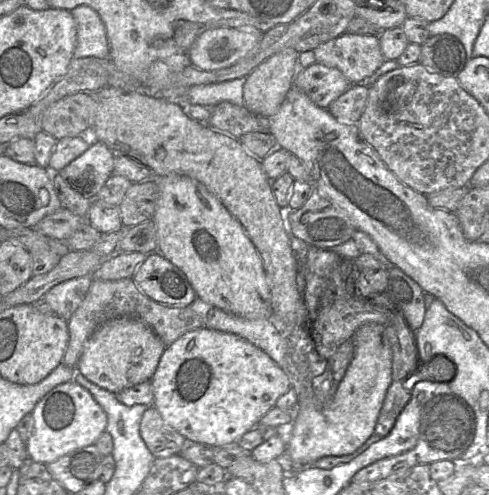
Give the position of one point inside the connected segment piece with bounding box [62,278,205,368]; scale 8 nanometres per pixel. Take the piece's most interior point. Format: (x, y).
(106, 299)

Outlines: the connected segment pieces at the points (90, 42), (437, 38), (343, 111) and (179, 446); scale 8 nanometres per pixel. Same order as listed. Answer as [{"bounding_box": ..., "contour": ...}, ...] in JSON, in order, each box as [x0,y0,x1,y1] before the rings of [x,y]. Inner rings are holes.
[{"bounding_box":[71,5,109,58],"contour":[[[80,5],[71,14],[77,25],[77,43],[74,58],[109,58],[106,28],[99,14],[91,7]]]},{"bounding_box":[419,34,466,78],"contour":[[[450,34],[430,36],[421,45],[419,63],[434,73],[457,78],[466,64],[466,51]]]},{"bounding_box":[329,84,369,124],"contour":[[[353,84],[346,92],[331,102],[329,113],[343,123],[357,124],[366,106],[369,87]]]},{"bounding_box":[140,406,188,459],"contour":[[[154,406],[148,407],[142,416],[140,435],[155,459],[179,455],[188,444],[184,436],[163,420]]]}]

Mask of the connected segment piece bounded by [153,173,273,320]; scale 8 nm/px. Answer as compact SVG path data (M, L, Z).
M183 174L155 176L160 197L153 220L157 226L158 249L186 275L197 297L229 313L248 319L272 319L273 309L263 262L240 222L200 181Z

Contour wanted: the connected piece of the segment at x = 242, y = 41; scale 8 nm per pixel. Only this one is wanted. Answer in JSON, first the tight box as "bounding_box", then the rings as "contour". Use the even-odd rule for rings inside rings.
{"bounding_box":[189,27,262,71],"contour":[[[252,27],[208,29],[193,42],[189,50],[190,64],[202,71],[231,67],[256,48],[262,35]]]}

